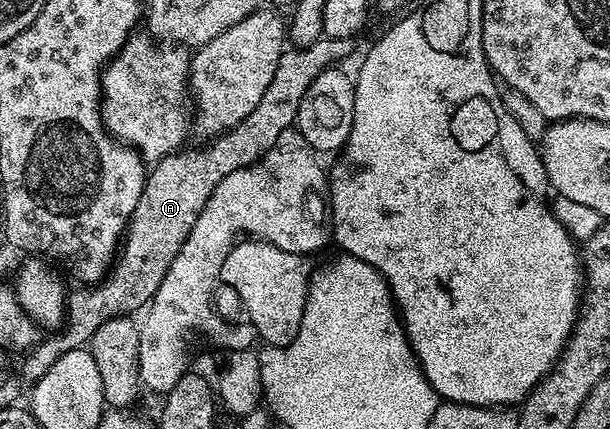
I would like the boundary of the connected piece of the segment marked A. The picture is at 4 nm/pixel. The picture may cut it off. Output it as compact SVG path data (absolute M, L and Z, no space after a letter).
M323 36L312 45L285 48L282 59L278 59L278 71L274 71L274 79L270 79L270 87L266 87L266 95L262 95L258 107L254 107L242 123L211 138L205 149L185 148L168 153L151 166L144 178L142 199L138 199L138 207L134 207L134 215L128 221L108 276L99 284L76 287L67 294L63 324L49 332L35 349L23 354L21 361L24 362L20 365L22 380L38 382L66 352L85 348L102 323L115 317L139 314L151 302L174 263L174 255L178 255L198 215L202 215L202 207L206 207L206 199L210 199L214 187L218 187L230 171L252 165L276 146L278 135L295 126L302 95L306 95L310 83L314 83L322 71L340 63L336 61L350 56L352 45L351 40Z

